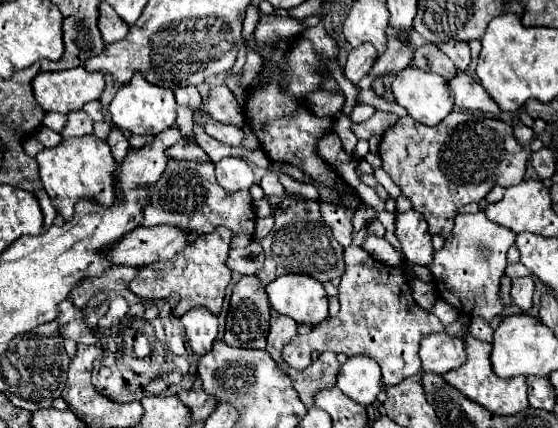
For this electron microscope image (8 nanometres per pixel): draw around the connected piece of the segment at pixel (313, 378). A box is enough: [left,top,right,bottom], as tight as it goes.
[284,352,340,408]

